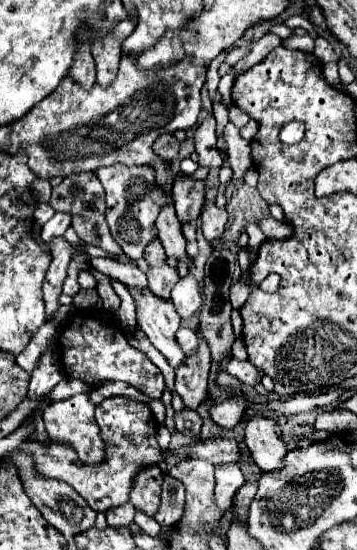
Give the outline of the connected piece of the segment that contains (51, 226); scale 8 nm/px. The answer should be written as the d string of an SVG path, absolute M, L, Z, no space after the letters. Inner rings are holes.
M56 212L56 214L44 224L44 228L42 228L42 236L40 236L40 246L42 246L44 250L48 250L46 244L48 244L52 238L62 236L62 234L68 230L68 226L70 226L70 218L72 218L72 216L68 216L66 212Z

